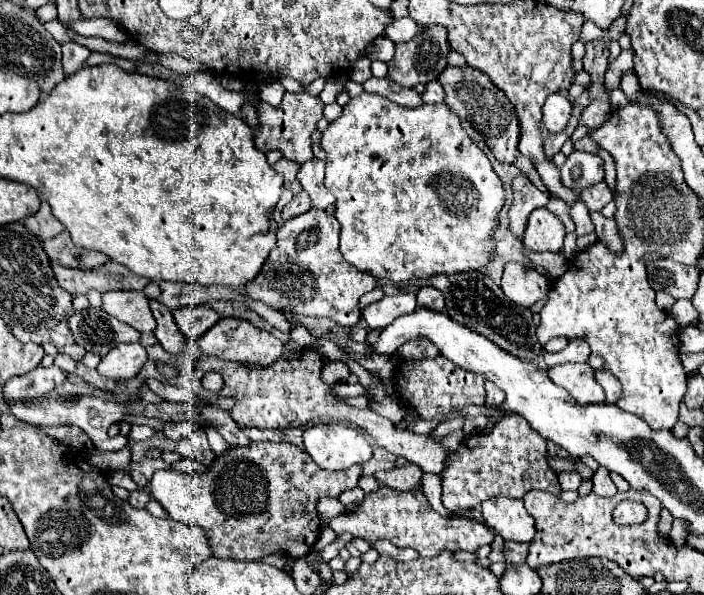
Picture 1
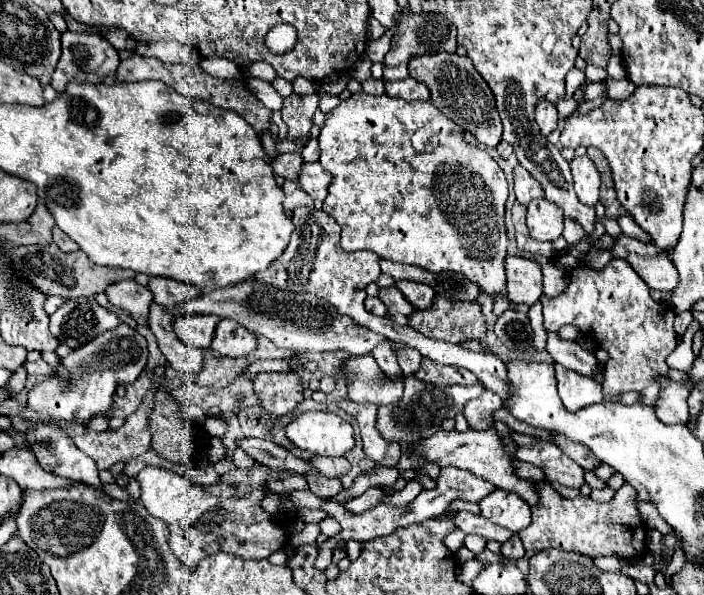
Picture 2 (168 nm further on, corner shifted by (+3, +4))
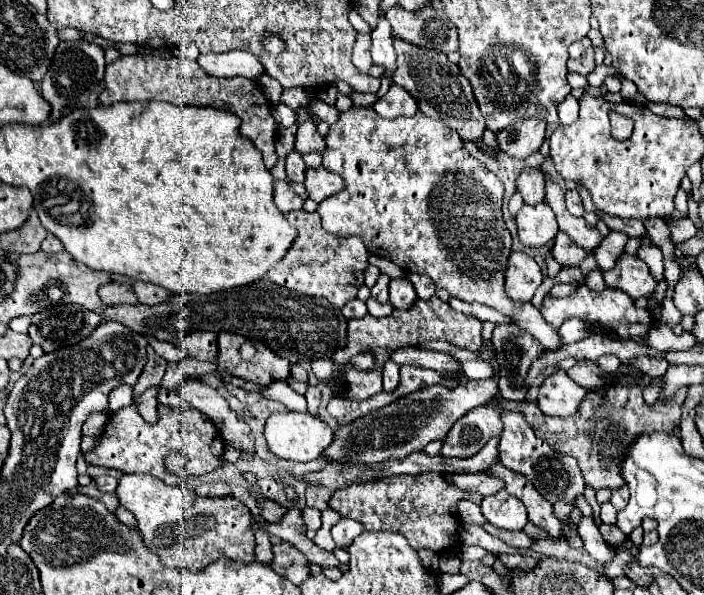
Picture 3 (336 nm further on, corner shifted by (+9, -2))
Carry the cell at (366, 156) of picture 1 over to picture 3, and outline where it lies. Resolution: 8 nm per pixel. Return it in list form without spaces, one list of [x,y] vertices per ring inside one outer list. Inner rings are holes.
[[[352,105],[350,111],[344,111],[340,113],[338,121],[334,125],[330,125],[330,131],[328,135],[324,137],[326,141],[326,149],[322,151],[322,167],[338,177],[344,179],[344,189],[328,199],[324,199],[320,205],[318,205],[318,213],[322,217],[322,227],[326,231],[330,231],[332,235],[336,237],[360,237],[364,241],[364,245],[368,247],[370,253],[374,255],[380,255],[380,257],[386,257],[390,259],[394,265],[400,265],[402,269],[410,271],[410,273],[420,273],[420,275],[426,275],[434,281],[436,287],[444,287],[452,297],[458,297],[462,301],[468,301],[468,303],[482,303],[482,305],[488,305],[496,311],[500,311],[502,315],[510,317],[522,331],[530,333],[536,341],[542,343],[542,347],[546,351],[558,351],[562,347],[560,343],[560,337],[558,333],[544,321],[544,317],[540,315],[540,311],[532,305],[532,303],[520,303],[520,301],[512,301],[508,299],[508,295],[504,293],[504,271],[506,271],[506,261],[510,257],[510,247],[512,247],[512,237],[510,237],[510,231],[506,229],[504,221],[502,221],[502,195],[504,195],[504,187],[502,187],[502,181],[490,173],[482,161],[478,161],[476,157],[472,157],[466,149],[464,149],[464,143],[460,139],[460,135],[450,129],[448,125],[444,125],[442,121],[436,121],[424,113],[414,113],[412,117],[396,117],[392,121],[386,121],[384,117],[380,117],[372,107],[362,107],[362,105]]]

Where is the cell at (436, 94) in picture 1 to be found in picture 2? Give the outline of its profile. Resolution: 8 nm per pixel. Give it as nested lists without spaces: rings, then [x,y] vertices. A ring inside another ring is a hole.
[[[412,77],[398,79],[398,81],[384,81],[386,83],[386,95],[394,99],[404,99],[404,101],[428,101],[428,87]]]

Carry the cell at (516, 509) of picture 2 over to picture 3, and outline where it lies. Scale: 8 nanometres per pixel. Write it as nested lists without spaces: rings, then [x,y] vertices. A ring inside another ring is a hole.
[[[504,489],[496,495],[484,497],[480,507],[482,507],[482,515],[486,517],[486,521],[492,523],[494,527],[508,529],[508,531],[520,531],[528,523],[524,505],[516,497],[508,495]]]

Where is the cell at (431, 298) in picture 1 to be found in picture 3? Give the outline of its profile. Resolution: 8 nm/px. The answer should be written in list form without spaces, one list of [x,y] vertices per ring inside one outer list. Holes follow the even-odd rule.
[[[396,279],[390,281],[390,303],[396,309],[410,309],[416,303],[418,295],[414,291],[414,285],[408,279]]]

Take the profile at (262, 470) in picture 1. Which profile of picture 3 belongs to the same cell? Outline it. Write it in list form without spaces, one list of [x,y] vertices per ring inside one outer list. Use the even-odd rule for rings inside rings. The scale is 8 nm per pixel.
[[[124,475],[116,493],[120,503],[134,513],[148,549],[168,567],[200,571],[220,557],[244,563],[256,559],[250,509],[236,497],[198,497],[186,487],[166,485],[150,475]]]

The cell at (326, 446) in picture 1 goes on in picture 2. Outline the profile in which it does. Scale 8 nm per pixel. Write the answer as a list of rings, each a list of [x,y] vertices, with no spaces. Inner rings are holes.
[[[306,411],[286,425],[286,437],[304,451],[326,457],[342,457],[354,447],[352,425],[336,413]]]

